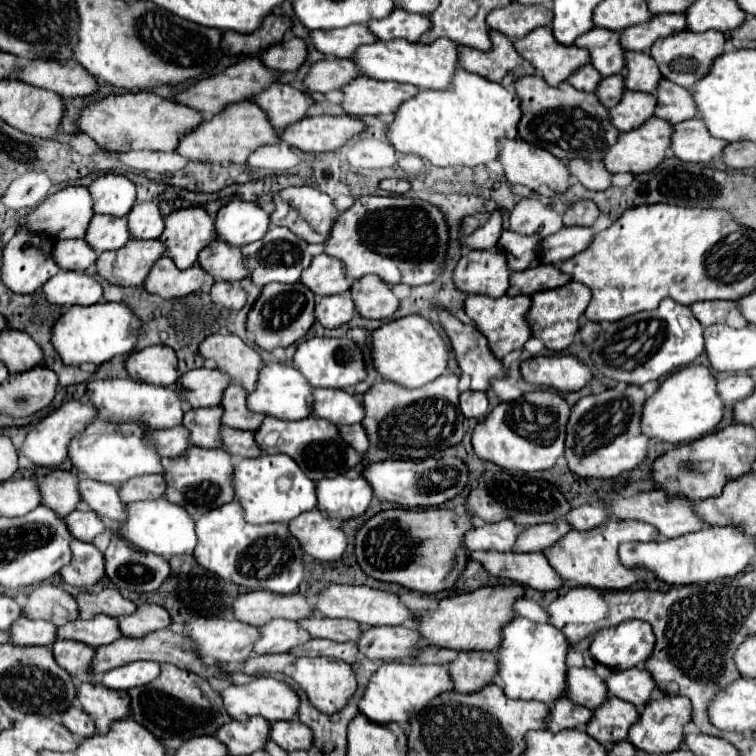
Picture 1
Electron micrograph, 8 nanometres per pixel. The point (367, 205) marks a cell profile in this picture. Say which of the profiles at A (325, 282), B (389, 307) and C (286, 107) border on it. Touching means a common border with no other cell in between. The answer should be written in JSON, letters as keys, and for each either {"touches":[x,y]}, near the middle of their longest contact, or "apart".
{"A":{"touches":[340,263]},"B":{"touches":[375,276]},"C":"apart"}

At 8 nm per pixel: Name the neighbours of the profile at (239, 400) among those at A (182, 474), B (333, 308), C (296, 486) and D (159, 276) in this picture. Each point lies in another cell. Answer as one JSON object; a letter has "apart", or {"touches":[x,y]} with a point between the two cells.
{"A":"apart","B":"apart","C":"apart","D":"apart"}

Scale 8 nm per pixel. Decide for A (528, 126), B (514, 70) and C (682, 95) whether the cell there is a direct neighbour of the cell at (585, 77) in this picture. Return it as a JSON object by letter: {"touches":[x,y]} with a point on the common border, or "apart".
{"A":{"touches":[578,89]},"B":"apart","C":"apart"}

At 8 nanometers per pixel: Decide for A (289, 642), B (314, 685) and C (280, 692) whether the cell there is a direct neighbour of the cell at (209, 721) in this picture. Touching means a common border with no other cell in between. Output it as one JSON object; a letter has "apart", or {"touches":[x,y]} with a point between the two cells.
{"A":"apart","B":"apart","C":{"touches":[224,706]}}

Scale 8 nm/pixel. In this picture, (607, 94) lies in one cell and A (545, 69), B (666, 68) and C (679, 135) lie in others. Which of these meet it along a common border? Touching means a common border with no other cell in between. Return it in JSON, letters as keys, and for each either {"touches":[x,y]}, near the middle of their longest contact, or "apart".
{"A":"apart","B":"apart","C":"apart"}

